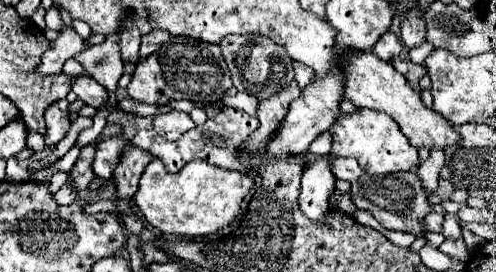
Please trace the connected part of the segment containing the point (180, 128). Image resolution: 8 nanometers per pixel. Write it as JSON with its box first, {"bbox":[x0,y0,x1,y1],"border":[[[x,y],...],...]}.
{"bbox":[154,111,194,141],"border":[[[168,111],[168,113],[160,113],[154,117],[154,131],[168,139],[168,141],[178,141],[186,131],[190,131],[194,125],[194,121],[190,119],[188,113],[184,111]]]}

